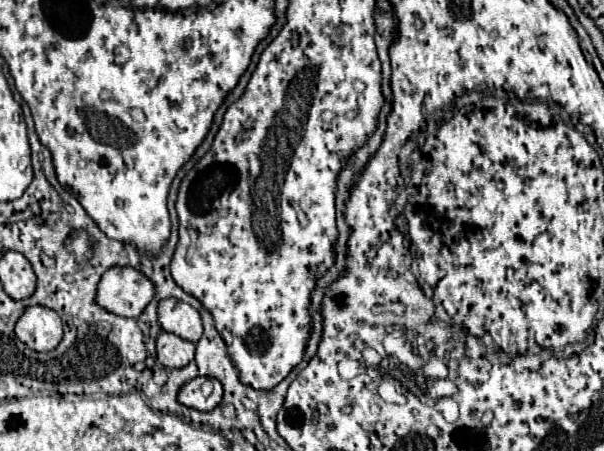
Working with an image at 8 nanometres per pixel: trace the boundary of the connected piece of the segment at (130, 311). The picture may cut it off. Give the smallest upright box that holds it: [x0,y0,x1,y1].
[97,268,155,318]

